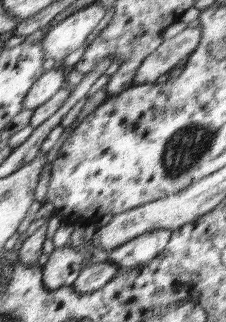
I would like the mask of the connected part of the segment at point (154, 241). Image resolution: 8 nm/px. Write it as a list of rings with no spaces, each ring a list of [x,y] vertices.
[[[161,229],[137,236],[110,251],[108,262],[117,264],[123,269],[135,268],[152,262],[168,246],[171,235],[171,230]]]

